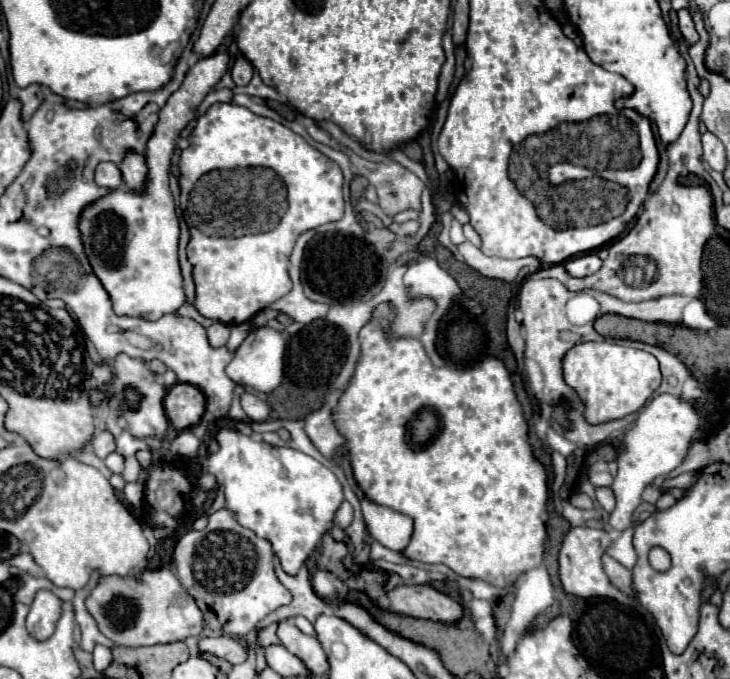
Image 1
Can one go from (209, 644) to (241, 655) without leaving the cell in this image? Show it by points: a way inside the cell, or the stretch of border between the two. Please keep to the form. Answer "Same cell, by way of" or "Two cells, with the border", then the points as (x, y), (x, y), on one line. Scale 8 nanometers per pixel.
Same cell, by way of (239, 653)

